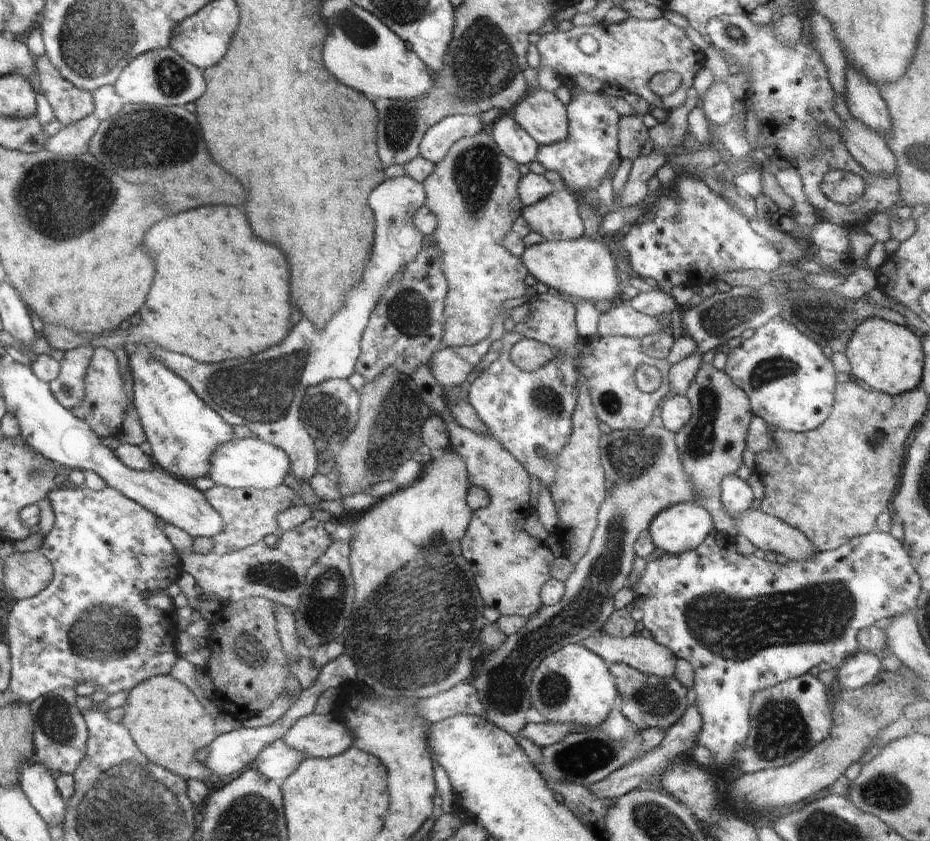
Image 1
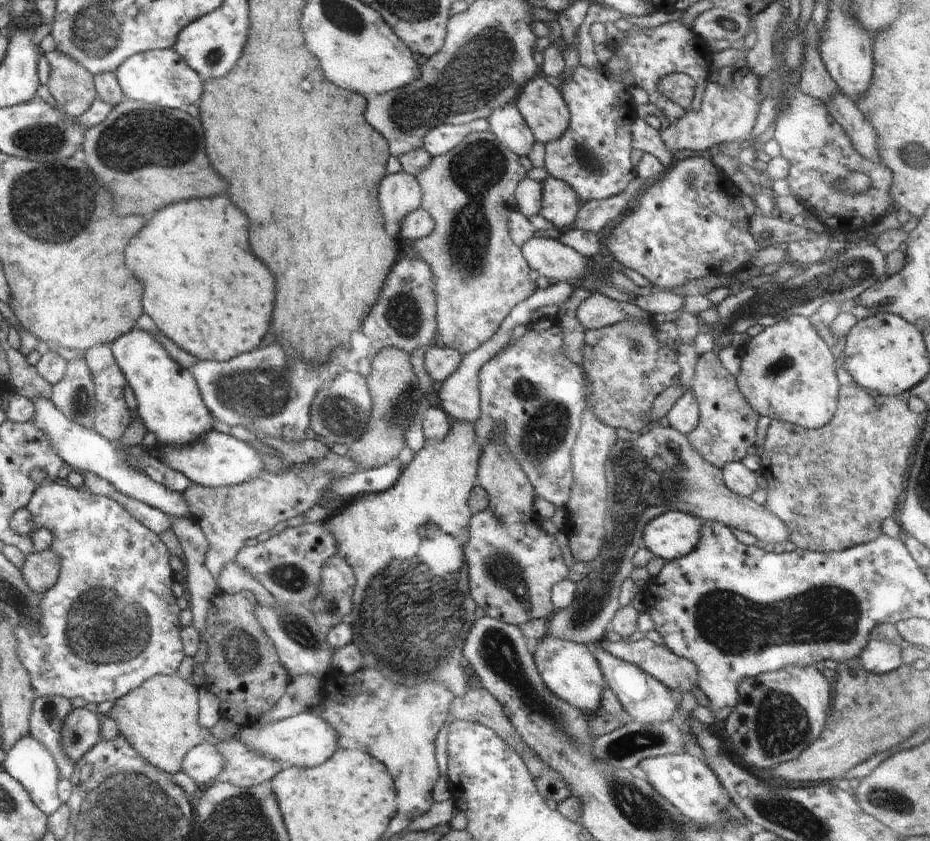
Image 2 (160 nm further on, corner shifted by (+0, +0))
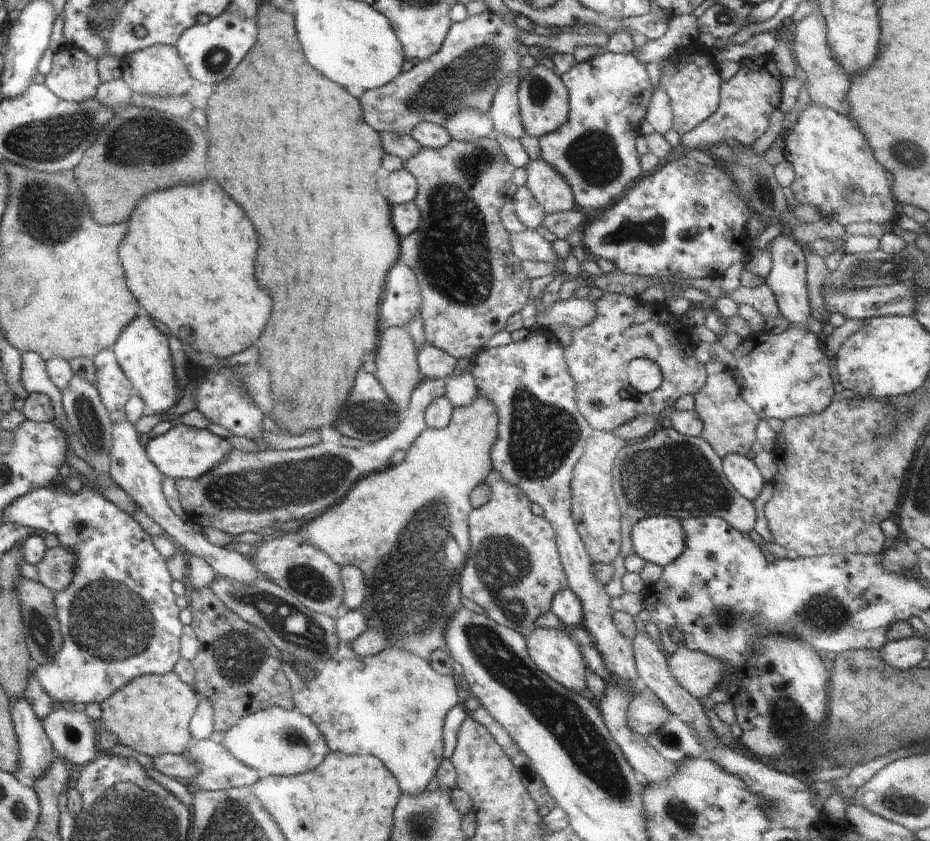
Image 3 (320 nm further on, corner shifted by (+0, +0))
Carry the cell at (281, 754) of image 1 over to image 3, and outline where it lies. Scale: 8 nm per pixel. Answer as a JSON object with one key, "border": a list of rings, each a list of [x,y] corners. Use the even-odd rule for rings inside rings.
{"border":[[[209,738],[194,739],[183,753],[196,767],[196,774],[185,781],[192,791],[250,787],[260,778],[256,771],[232,756],[222,743],[212,742]]]}

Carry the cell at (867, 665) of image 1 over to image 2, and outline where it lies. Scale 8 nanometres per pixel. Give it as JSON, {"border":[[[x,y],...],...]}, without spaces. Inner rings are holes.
{"border":[[[870,640],[859,660],[871,674],[890,673],[903,665],[902,648],[891,643]]]}

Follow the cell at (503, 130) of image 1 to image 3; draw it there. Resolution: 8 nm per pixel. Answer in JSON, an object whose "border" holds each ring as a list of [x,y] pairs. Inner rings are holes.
{"border":[[[519,73],[505,76],[505,79],[500,81],[487,112],[493,118],[495,133],[504,133],[517,139],[526,134],[520,118],[517,97],[520,81]]]}

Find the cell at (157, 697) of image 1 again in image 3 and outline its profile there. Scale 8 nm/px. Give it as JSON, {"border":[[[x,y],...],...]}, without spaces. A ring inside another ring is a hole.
{"border":[[[174,671],[159,675],[147,674],[132,679],[127,686],[114,692],[100,703],[102,715],[99,721],[101,730],[117,736],[117,742],[130,746],[132,750],[154,758],[163,754],[180,755],[194,741],[189,731],[189,722],[197,709],[198,696],[192,688],[182,681]]]}

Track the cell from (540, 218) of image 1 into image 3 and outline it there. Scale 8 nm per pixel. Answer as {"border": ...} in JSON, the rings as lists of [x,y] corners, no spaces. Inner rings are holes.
{"border":[[[542,157],[535,160],[530,159],[525,166],[527,181],[525,187],[530,190],[532,196],[538,201],[538,204],[547,213],[562,212],[577,208],[574,195],[570,190],[567,180],[557,171],[554,170]]]}

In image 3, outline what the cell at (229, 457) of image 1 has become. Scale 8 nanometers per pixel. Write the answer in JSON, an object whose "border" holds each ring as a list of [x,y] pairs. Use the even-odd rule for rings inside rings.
{"border":[[[179,423],[168,432],[156,435],[145,445],[148,460],[169,479],[195,479],[223,463],[233,448],[224,438],[208,429],[197,429]]]}

